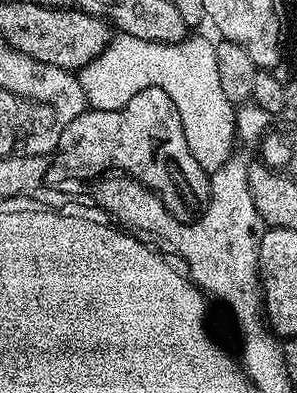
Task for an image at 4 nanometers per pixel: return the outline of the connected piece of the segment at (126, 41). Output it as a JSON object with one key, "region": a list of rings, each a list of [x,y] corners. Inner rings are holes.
{"region":[[[117,33],[110,38],[99,57],[92,59],[86,67],[79,72],[81,88],[85,94],[85,102],[94,111],[110,111],[120,109],[139,93],[148,87],[158,87],[175,101],[175,109],[179,109],[179,117],[183,121],[183,133],[187,137],[189,152],[199,161],[204,171],[218,171],[223,164],[235,153],[235,140],[237,139],[237,112],[235,105],[227,101],[223,94],[223,85],[219,85],[219,65],[215,65],[215,43],[214,40],[204,39],[197,35],[186,37],[178,43],[156,43],[139,37],[131,37],[124,33]]]}

